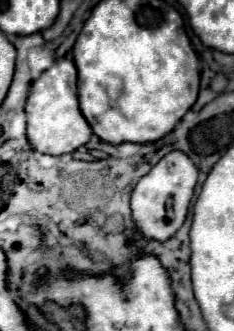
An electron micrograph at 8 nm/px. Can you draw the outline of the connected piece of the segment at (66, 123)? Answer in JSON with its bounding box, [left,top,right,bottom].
[27,58,91,156]

